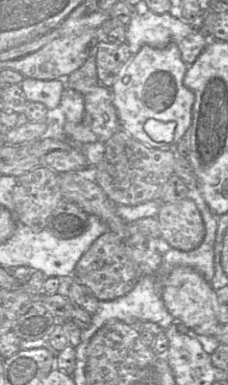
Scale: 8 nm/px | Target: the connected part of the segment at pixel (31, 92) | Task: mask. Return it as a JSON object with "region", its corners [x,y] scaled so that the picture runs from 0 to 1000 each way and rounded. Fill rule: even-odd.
{"region":[[[105,200],[88,223],[118,262],[189,268],[211,283],[241,283],[263,273],[268,252],[294,213],[268,205],[171,208]]]}

